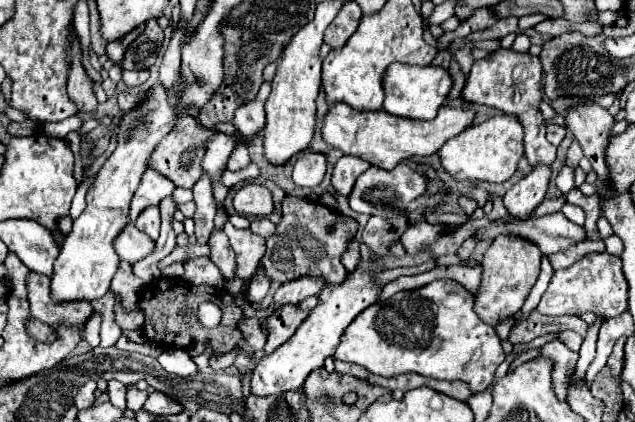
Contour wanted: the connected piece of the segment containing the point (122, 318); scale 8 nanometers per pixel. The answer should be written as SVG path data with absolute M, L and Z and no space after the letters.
M116 294L116 322L122 326L122 328L142 328L144 324L144 312L142 310L136 310L136 312L124 312L122 308L122 298L120 294Z

